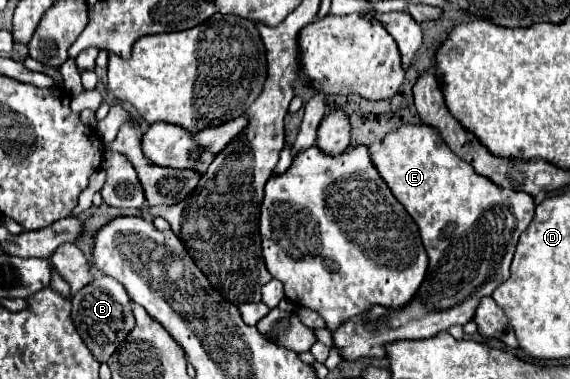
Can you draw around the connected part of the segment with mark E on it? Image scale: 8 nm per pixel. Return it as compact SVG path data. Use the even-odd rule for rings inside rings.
M402 125L398 131L388 133L380 149L372 155L372 163L390 187L392 195L416 221L430 265L426 281L422 283L416 299L412 299L410 307L400 311L372 307L364 315L356 315L356 319L348 319L342 327L336 329L332 335L334 347L346 361L356 361L360 357L384 357L384 345L390 341L428 339L452 325L466 325L472 321L480 299L492 295L494 289L510 277L510 263L518 245L518 237L534 217L534 199L528 193L500 191L500 187L492 187L488 179L476 175L472 165L456 157L428 125Z

